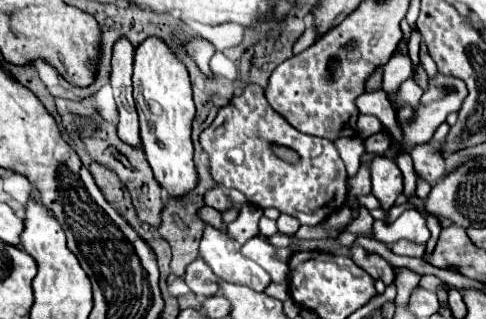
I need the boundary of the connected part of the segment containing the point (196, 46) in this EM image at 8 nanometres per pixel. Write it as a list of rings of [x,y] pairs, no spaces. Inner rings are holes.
[[[196,39],[196,41],[188,41],[188,47],[186,47],[186,53],[192,57],[192,61],[200,67],[200,71],[208,77],[214,77],[212,69],[210,69],[210,59],[212,55],[216,53],[216,47],[206,41],[206,39]]]

